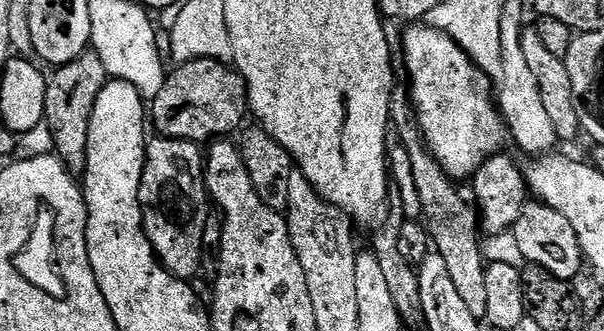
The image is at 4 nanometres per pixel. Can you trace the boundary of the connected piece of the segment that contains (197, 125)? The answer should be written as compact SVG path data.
M194 59L185 65L176 65L173 70L165 76L162 91L150 101L150 125L159 136L211 143L232 135L228 133L235 134L245 124L244 116L247 118L250 113L248 88L231 64Z

